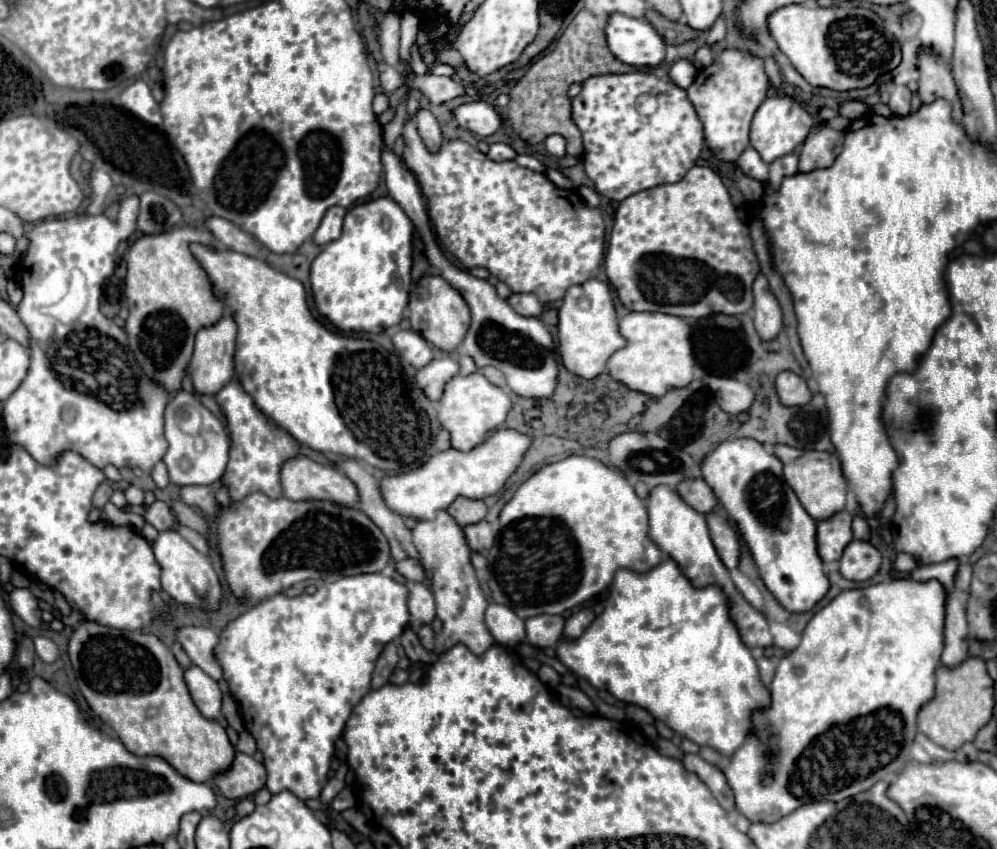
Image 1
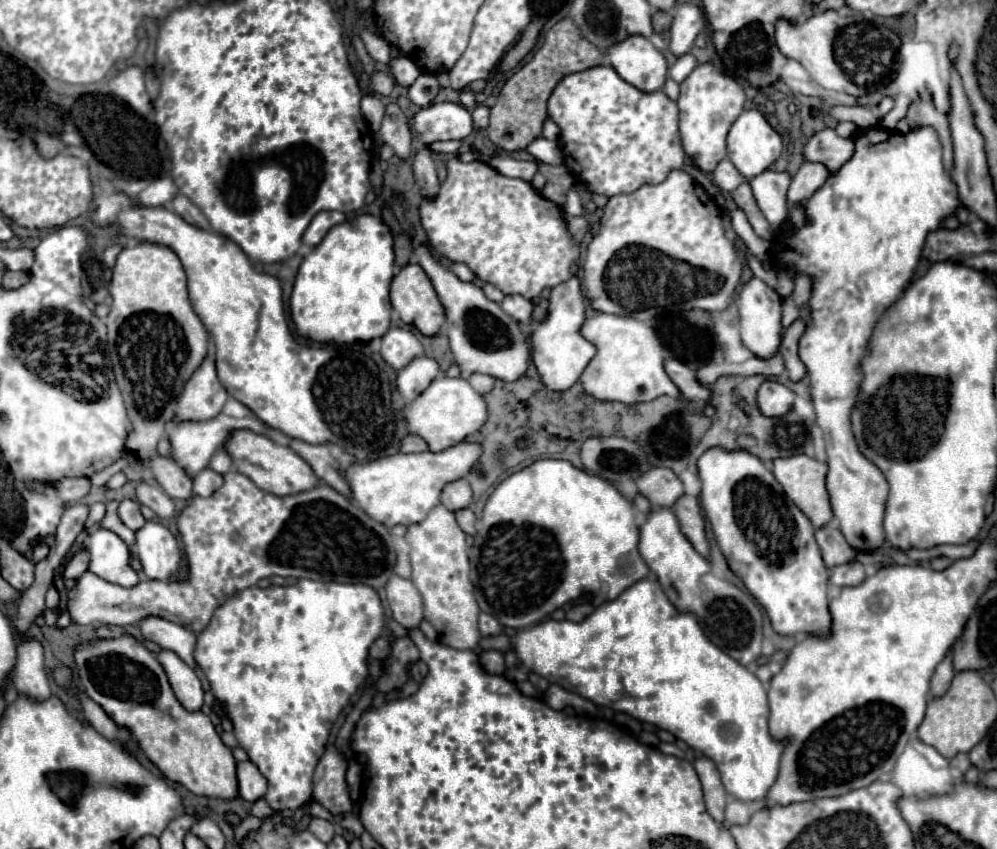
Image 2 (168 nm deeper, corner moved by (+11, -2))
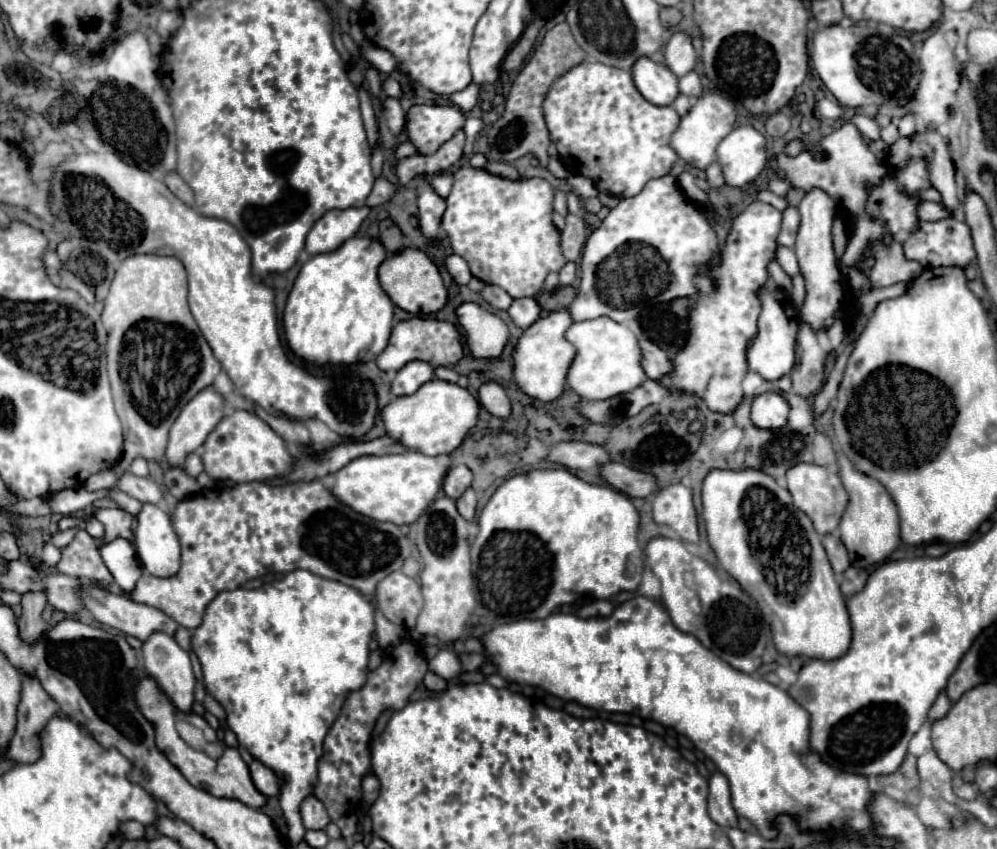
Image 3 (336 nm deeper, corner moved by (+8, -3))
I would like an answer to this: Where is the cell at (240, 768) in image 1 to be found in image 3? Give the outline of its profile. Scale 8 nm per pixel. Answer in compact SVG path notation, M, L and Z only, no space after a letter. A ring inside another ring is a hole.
M251 761L249 771L259 793L263 793L265 797L275 797L279 793L279 779L261 761Z

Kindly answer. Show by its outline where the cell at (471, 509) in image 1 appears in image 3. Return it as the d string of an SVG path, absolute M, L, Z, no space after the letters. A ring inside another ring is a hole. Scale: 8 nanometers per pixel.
M457 465L451 469L451 473L447 473L445 481L443 481L443 491L449 499L457 501L469 487L471 487L473 475L465 465Z

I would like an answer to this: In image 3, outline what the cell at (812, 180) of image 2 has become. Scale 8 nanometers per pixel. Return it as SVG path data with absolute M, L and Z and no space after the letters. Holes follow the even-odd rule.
M815 187L805 193L797 209L801 215L801 225L797 231L795 255L799 259L799 267L807 285L807 299L803 303L799 317L801 321L807 321L815 331L821 331L823 327L831 325L843 301L843 281L835 265L835 253L833 253L833 241L831 241L831 223L837 213L837 205L823 189Z

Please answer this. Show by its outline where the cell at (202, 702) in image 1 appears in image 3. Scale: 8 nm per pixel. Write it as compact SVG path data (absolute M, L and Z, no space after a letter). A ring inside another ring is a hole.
M155 633L155 637L151 637L151 641L143 643L143 659L145 659L145 673L155 677L155 681L159 681L161 689L167 693L167 697L173 701L173 705L187 713L191 711L191 705L195 701L195 675L191 669L191 659L187 655L187 651L183 651L177 641L173 637L167 637L165 633Z

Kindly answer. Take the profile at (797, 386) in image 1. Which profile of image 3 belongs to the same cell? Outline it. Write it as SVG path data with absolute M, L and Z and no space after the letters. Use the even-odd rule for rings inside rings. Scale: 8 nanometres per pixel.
M781 393L757 395L751 407L751 421L761 429L779 429L787 423L789 403Z

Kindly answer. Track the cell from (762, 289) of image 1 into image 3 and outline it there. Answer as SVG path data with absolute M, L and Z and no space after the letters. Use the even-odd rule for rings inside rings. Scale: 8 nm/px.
M761 289L757 297L761 301L761 315L759 315L759 325L757 325L759 331L751 339L751 345L747 349L747 363L763 379L775 381L775 379L783 377L795 363L797 315L781 289Z

